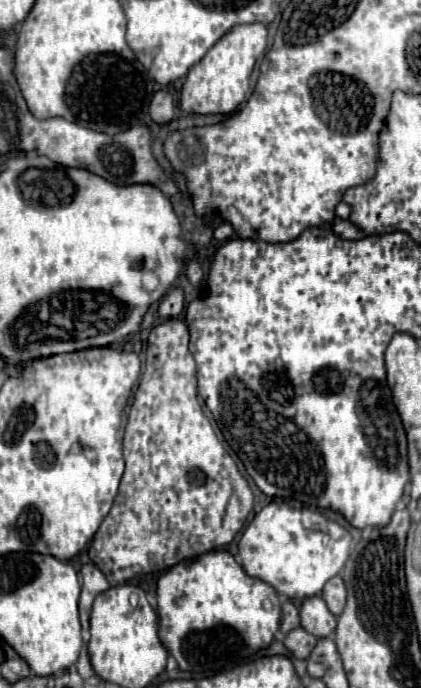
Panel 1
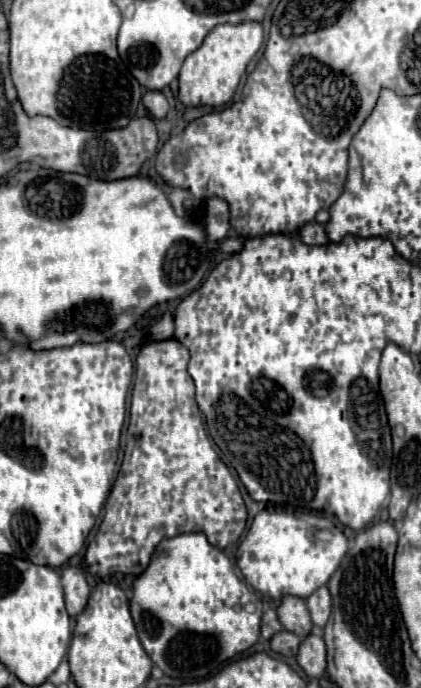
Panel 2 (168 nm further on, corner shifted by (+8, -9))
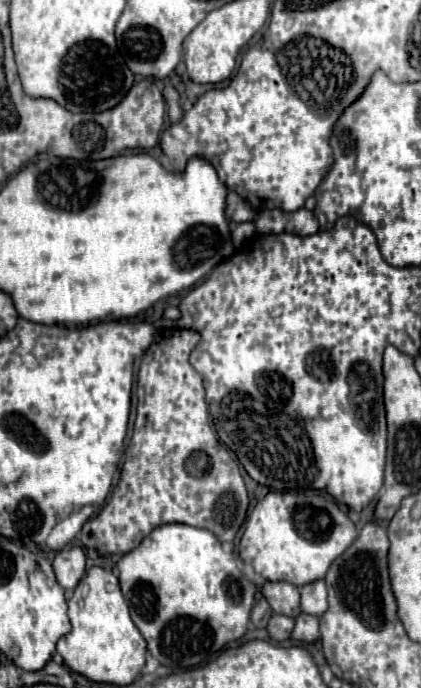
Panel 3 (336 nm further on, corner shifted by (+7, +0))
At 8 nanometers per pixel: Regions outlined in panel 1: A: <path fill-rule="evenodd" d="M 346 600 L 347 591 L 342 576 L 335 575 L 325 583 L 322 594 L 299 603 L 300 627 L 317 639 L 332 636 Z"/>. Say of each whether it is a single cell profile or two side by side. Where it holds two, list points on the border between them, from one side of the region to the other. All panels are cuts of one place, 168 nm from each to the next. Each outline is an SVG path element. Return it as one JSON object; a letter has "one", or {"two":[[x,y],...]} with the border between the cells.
{"A":{"two":[[320,594],[328,610],[336,618]]}}

